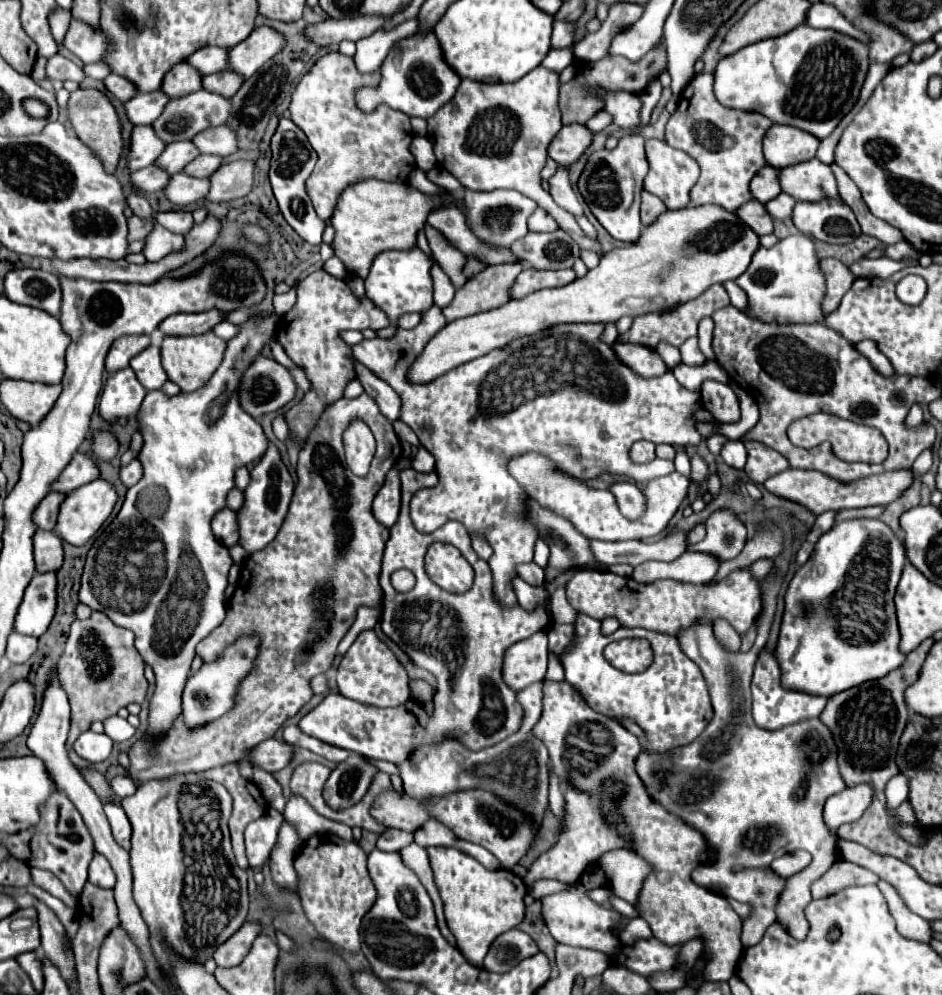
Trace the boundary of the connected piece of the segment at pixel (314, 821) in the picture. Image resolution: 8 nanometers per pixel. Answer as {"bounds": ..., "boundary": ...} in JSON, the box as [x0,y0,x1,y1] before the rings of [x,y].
{"bounds":[284,795,354,841],"boundary":[[[292,795],[284,809],[284,819],[296,829],[302,841],[312,835],[334,834],[347,841],[354,841],[352,828],[344,823],[320,817],[302,797]]]}

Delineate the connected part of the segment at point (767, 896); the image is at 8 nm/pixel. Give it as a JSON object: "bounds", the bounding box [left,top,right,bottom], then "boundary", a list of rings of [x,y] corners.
{"bounds":[638,577,846,948],"boundary":[[[766,577],[760,581],[762,611],[756,619],[758,637],[750,653],[718,653],[718,657],[710,657],[710,661],[706,661],[706,637],[716,637],[710,619],[702,619],[698,621],[698,625],[694,623],[690,625],[690,629],[682,629],[678,633],[678,643],[682,651],[690,659],[694,659],[694,663],[702,669],[706,677],[714,707],[714,719],[706,727],[706,733],[702,733],[698,741],[686,745],[686,749],[678,749],[678,753],[670,753],[670,757],[646,757],[646,753],[640,753],[638,757],[638,775],[646,783],[648,793],[666,809],[676,813],[680,819],[692,823],[706,837],[708,845],[714,847],[716,861],[698,865],[692,871],[692,881],[708,891],[732,897],[752,907],[750,917],[742,919],[744,948],[756,945],[762,939],[764,931],[776,921],[776,903],[784,891],[785,879],[778,877],[770,869],[770,863],[776,857],[782,857],[784,853],[792,853],[798,849],[834,851],[836,835],[824,823],[822,809],[830,795],[840,793],[846,787],[838,769],[838,747],[830,729],[820,721],[820,717],[798,721],[778,731],[760,729],[752,719],[752,669],[758,651],[768,641],[768,633],[776,611],[776,597],[782,587],[782,581],[784,577]]]}

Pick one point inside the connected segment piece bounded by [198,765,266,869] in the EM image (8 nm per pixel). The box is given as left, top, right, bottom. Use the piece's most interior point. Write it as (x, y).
(249, 804)

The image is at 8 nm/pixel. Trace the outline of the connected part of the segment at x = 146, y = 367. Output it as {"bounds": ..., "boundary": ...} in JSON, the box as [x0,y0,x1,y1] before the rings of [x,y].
{"bounds":[130,345,166,391],"boundary":[[[150,345],[140,355],[136,355],[130,361],[130,367],[134,369],[138,381],[148,391],[156,391],[166,383],[166,373],[160,363],[160,347],[156,347],[156,345]]]}

